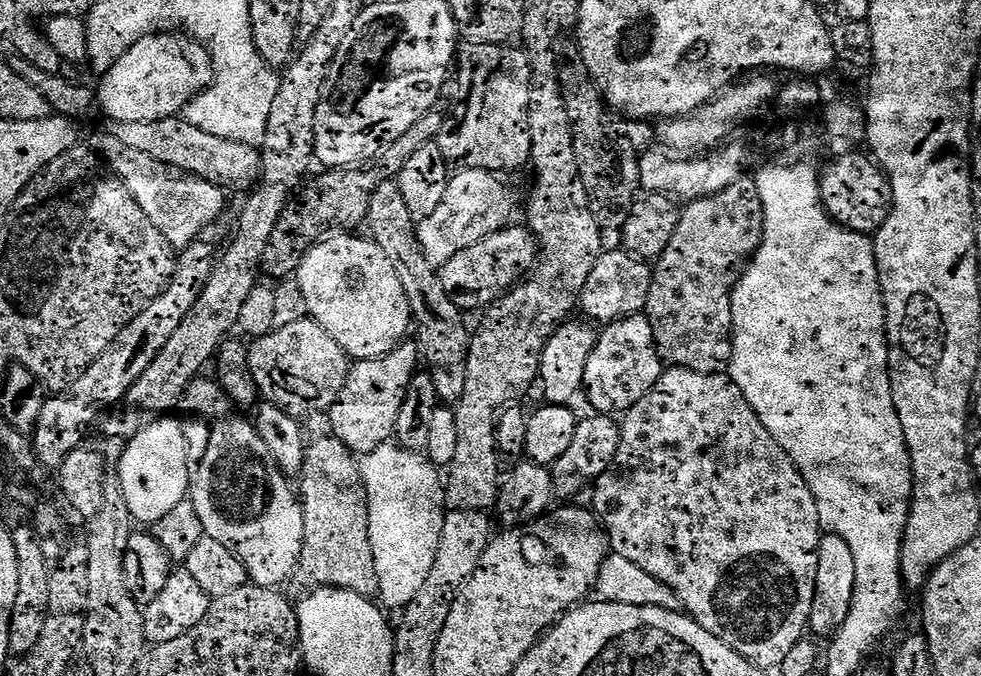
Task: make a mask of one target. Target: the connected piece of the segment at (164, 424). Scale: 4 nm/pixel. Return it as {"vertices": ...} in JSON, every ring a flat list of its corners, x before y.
{"vertices":[[161,418,135,433,120,456,118,487,126,498,126,506,130,506,133,521,141,520,148,526,166,518,188,496,188,443,183,423,172,419,176,418]]}

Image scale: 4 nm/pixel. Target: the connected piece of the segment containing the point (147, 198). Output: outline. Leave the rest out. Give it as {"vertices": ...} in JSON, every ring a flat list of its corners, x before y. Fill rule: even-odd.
{"vertices":[[110,134,98,137,94,148,103,159,104,156,108,159,106,164,112,175,124,183,126,190,130,190,134,202,142,206,142,214,146,214,146,218,158,226,162,238,173,249,183,250,195,244,223,214,226,192,218,185,178,170,166,162,158,162,158,158,150,158,150,154,134,150,134,146,122,146,122,142]]}

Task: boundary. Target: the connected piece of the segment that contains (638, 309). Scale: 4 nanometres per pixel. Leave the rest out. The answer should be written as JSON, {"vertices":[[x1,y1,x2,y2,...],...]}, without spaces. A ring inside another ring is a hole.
{"vertices":[[601,252,594,270,590,270,590,278,586,278,586,286,580,295,579,311,584,311,589,316,585,317,596,326,607,326,625,320,628,316,641,315,650,298,652,270,651,263,633,256,630,252]]}

